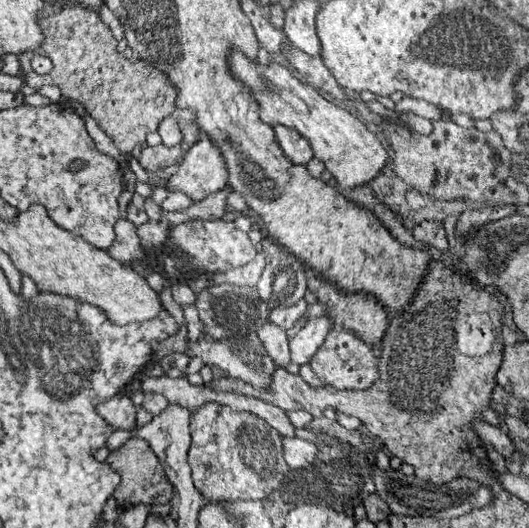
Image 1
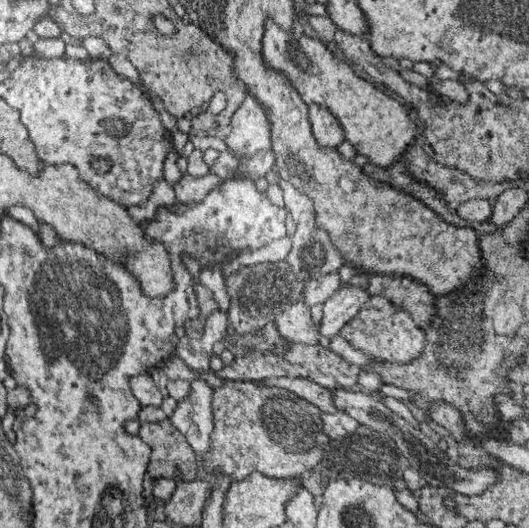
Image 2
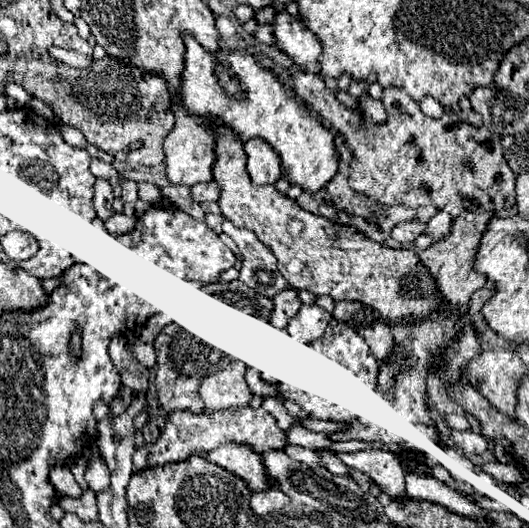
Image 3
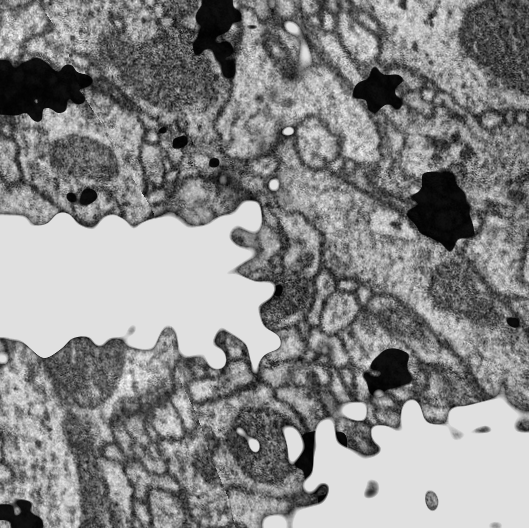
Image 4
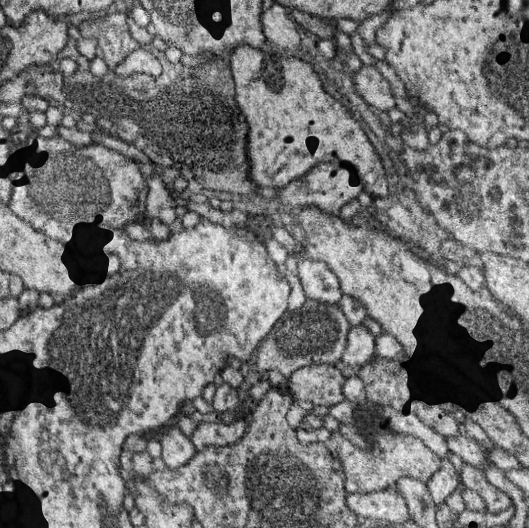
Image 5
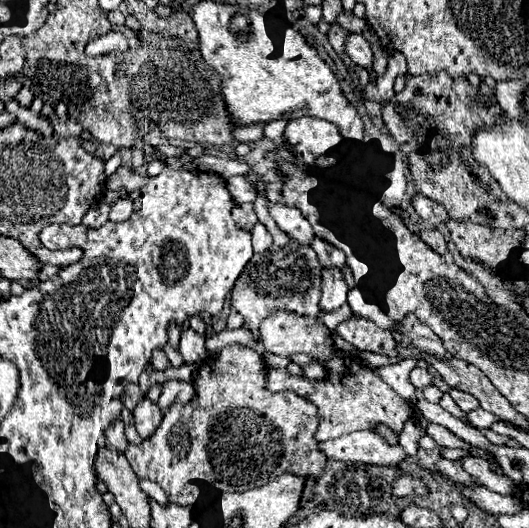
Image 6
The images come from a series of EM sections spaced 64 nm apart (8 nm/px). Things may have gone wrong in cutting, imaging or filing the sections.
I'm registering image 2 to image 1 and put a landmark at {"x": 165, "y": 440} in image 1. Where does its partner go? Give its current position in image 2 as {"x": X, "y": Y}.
{"x": 191, "y": 420}

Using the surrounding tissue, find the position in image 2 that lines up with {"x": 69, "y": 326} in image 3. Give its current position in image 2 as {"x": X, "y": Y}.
{"x": 152, "y": 258}

